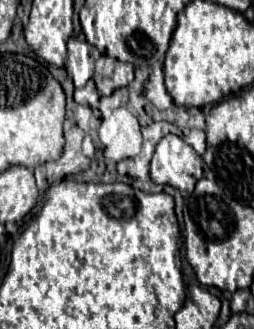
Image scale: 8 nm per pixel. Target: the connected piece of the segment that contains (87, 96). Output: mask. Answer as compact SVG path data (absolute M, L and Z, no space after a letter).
M89 80L85 84L85 88L75 89L75 102L81 104L81 106L91 106L91 108L97 108L99 106L99 94L93 80Z

